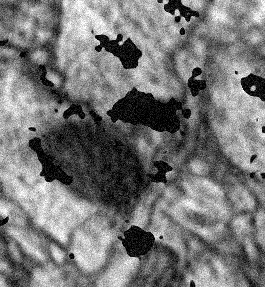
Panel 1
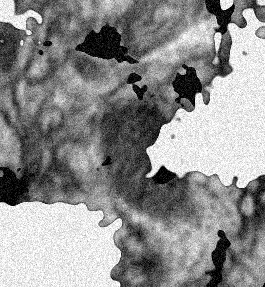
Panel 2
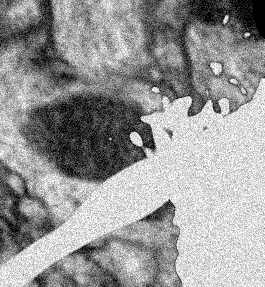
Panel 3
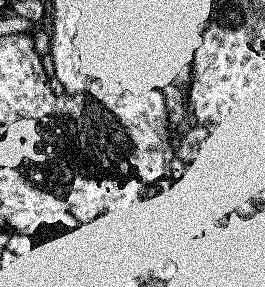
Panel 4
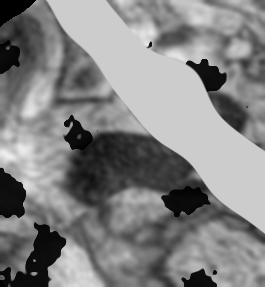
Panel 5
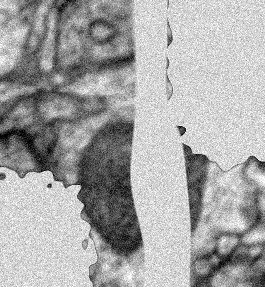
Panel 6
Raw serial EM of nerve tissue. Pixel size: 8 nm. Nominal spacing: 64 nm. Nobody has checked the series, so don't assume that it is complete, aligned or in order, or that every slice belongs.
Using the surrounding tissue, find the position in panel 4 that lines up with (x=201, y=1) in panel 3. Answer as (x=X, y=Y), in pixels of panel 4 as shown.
(x=228, y=9)

